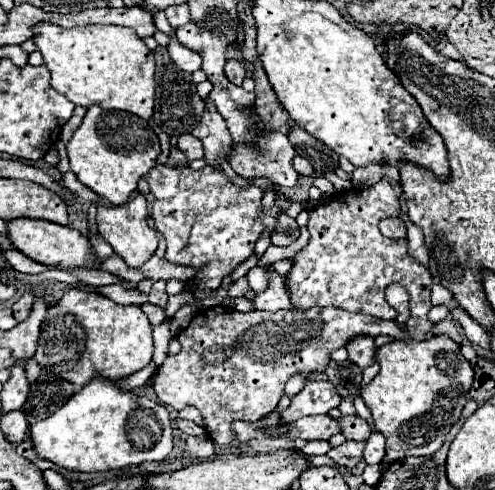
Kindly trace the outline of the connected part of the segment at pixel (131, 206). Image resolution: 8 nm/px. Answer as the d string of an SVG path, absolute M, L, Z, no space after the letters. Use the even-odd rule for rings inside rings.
M140 194L122 206L98 206L96 224L98 224L100 236L114 248L116 254L124 258L124 262L130 268L142 266L158 248L158 238L156 238L156 232L146 222L146 212L148 212L148 204L146 204L146 198Z

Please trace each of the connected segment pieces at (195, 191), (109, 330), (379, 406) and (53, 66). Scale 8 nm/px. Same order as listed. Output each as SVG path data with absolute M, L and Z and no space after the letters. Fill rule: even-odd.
M158 164L144 176L144 180L154 196L150 212L156 230L164 236L168 246L166 260L198 270L194 276L198 282L194 290L216 290L222 278L230 276L234 268L254 252L262 232L276 232L278 212L286 212L290 206L290 200L278 186L274 186L274 206L262 208L262 188L254 184L240 188L224 174L222 168L210 168L210 164L200 170L192 170L190 166L170 168L168 164Z
M72 288L48 310L34 360L78 386L84 386L94 376L120 380L150 364L152 324L138 306L120 306L96 292Z
M430 336L422 342L412 338L394 340L378 348L376 360L380 362L380 372L370 384L362 388L360 394L374 416L376 428L386 436L386 458L382 468L388 468L398 458L434 454L436 450L442 448L450 428L460 420L462 408L468 400L468 390L472 388L472 380L474 380L470 362L460 354L460 344L456 344L448 336ZM414 418L416 418L416 426L406 426Z
M38 24L34 42L52 72L50 84L78 106L100 106L104 110L126 110L144 120L154 108L156 58L132 28L124 26L76 26L60 28Z

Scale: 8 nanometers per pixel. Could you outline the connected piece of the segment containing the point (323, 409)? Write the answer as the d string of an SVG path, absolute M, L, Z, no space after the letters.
M306 382L302 392L292 398L292 404L280 412L280 428L272 434L272 438L278 438L286 432L286 428L296 422L302 416L314 416L314 414L328 414L332 408L338 408L342 398L338 396L334 384L330 382Z

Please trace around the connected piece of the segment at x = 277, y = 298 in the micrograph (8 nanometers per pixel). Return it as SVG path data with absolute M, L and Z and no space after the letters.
M266 266L268 274L270 274L270 286L256 294L256 298L252 300L256 304L258 310L270 310L270 312L278 312L278 310L292 310L294 304L290 304L290 296L284 290L282 278L270 270L270 266Z

